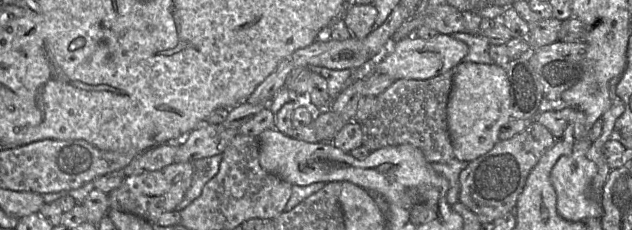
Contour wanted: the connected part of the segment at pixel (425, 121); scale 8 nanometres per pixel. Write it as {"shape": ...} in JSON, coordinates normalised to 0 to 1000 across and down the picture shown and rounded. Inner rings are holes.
{"shape":[[[717,304],[674,343],[630,343],[595,422],[595,457],[574,526],[573,635],[585,661],[611,635],[649,626],[665,648],[676,704],[707,709],[720,687],[710,591],[707,452]]]}

